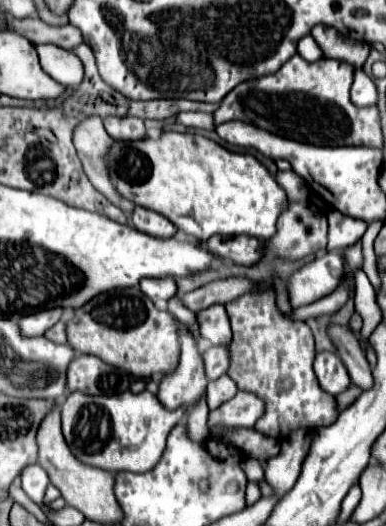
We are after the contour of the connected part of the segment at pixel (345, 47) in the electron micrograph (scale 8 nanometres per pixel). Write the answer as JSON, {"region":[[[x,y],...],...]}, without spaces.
{"region":[[[315,26],[311,30],[311,36],[315,36],[315,40],[323,48],[325,56],[343,60],[347,64],[353,64],[355,68],[363,68],[363,64],[369,56],[369,44],[345,38],[339,32],[335,32],[335,28]]]}

